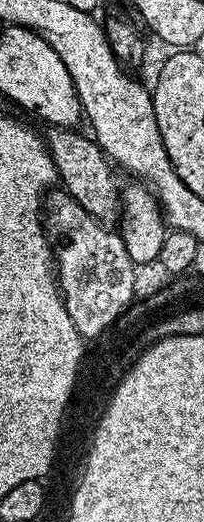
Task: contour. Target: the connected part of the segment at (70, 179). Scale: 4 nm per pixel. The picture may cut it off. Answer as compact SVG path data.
M56 127L51 132L52 134L47 134L46 144L48 152L52 154L52 161L56 164L56 176L64 192L70 194L82 207L86 207L86 211L90 211L90 215L94 215L94 219L105 223L115 222L122 212L120 207L122 189L119 184L116 186L116 177L112 174L114 167L108 156L100 150L99 145L96 144L91 136L85 135L83 137L82 134L76 133L80 131L75 128Z

